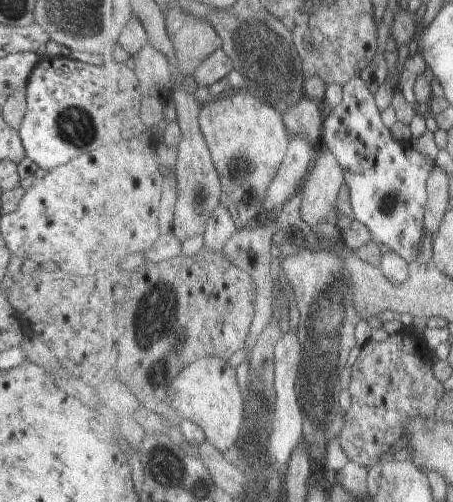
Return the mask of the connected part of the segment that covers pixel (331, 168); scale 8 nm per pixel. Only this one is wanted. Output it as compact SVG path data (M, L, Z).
M323 148L305 184L302 218L312 227L329 220L337 211L339 196L345 186L346 170L336 154Z

